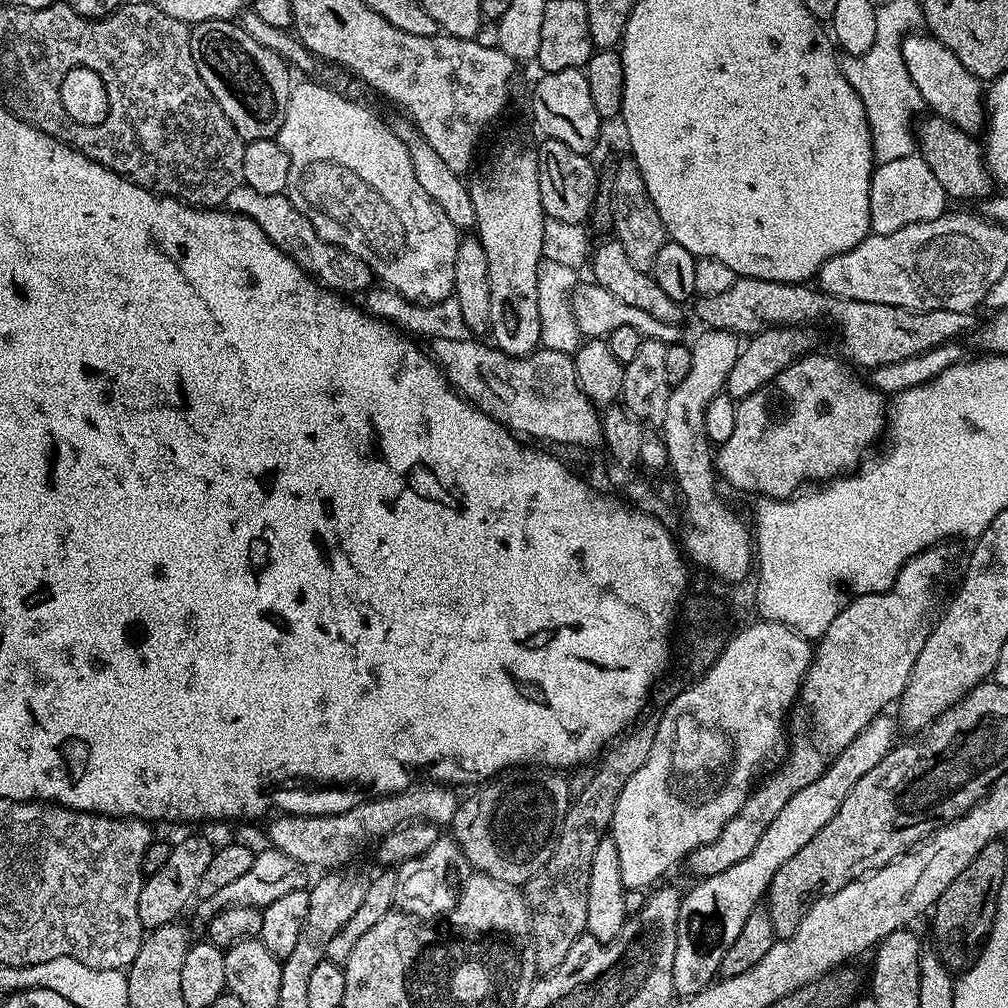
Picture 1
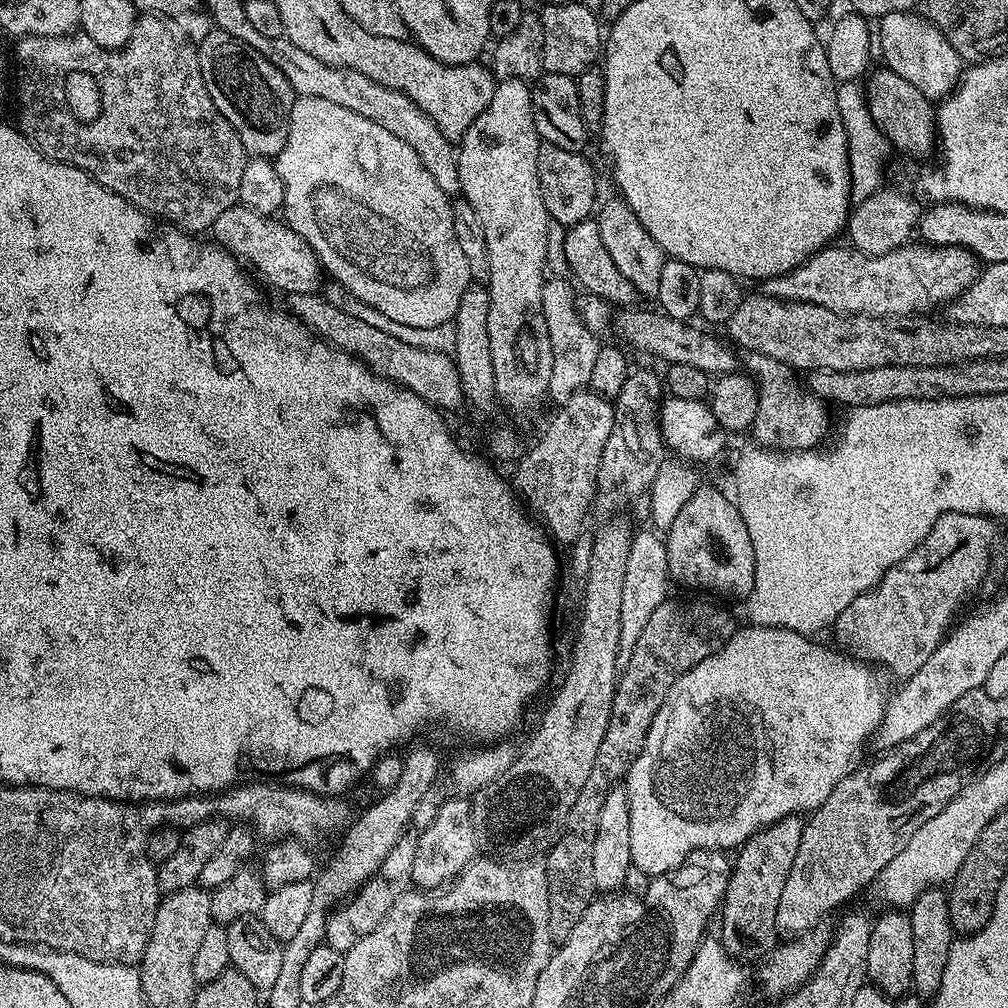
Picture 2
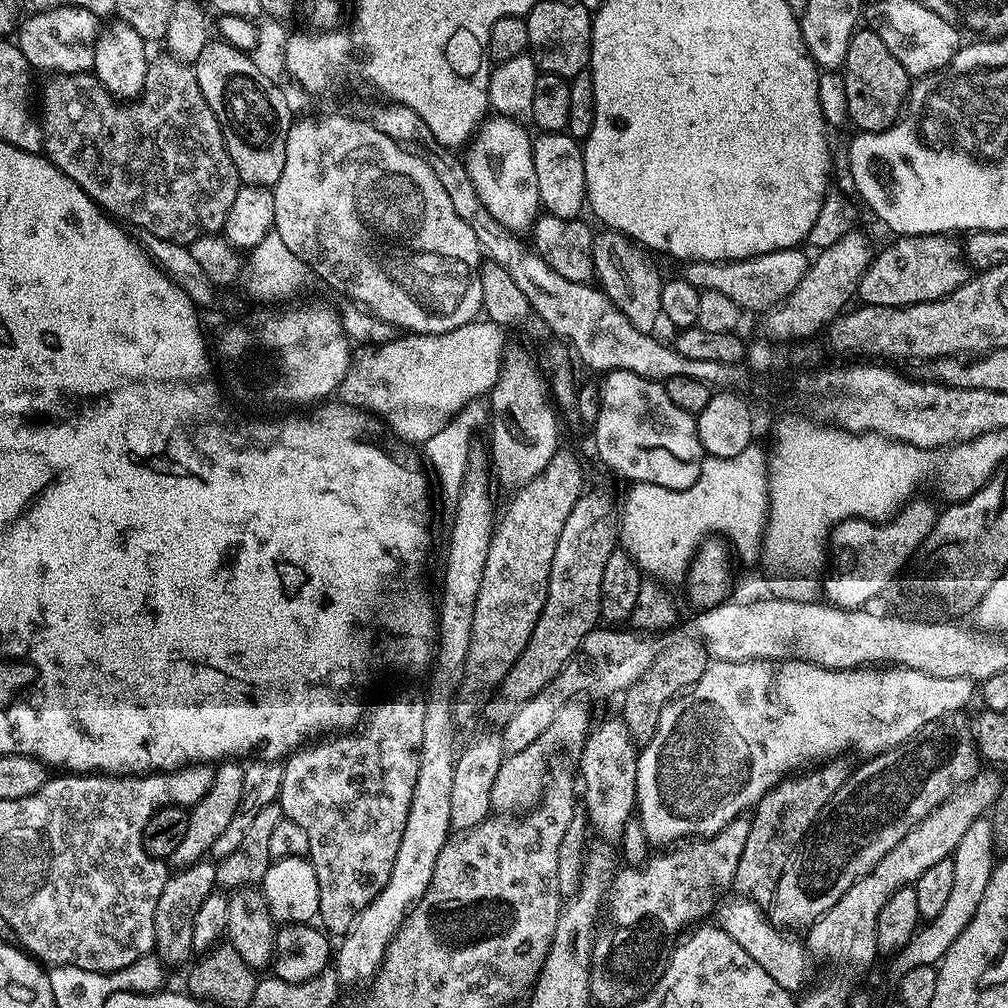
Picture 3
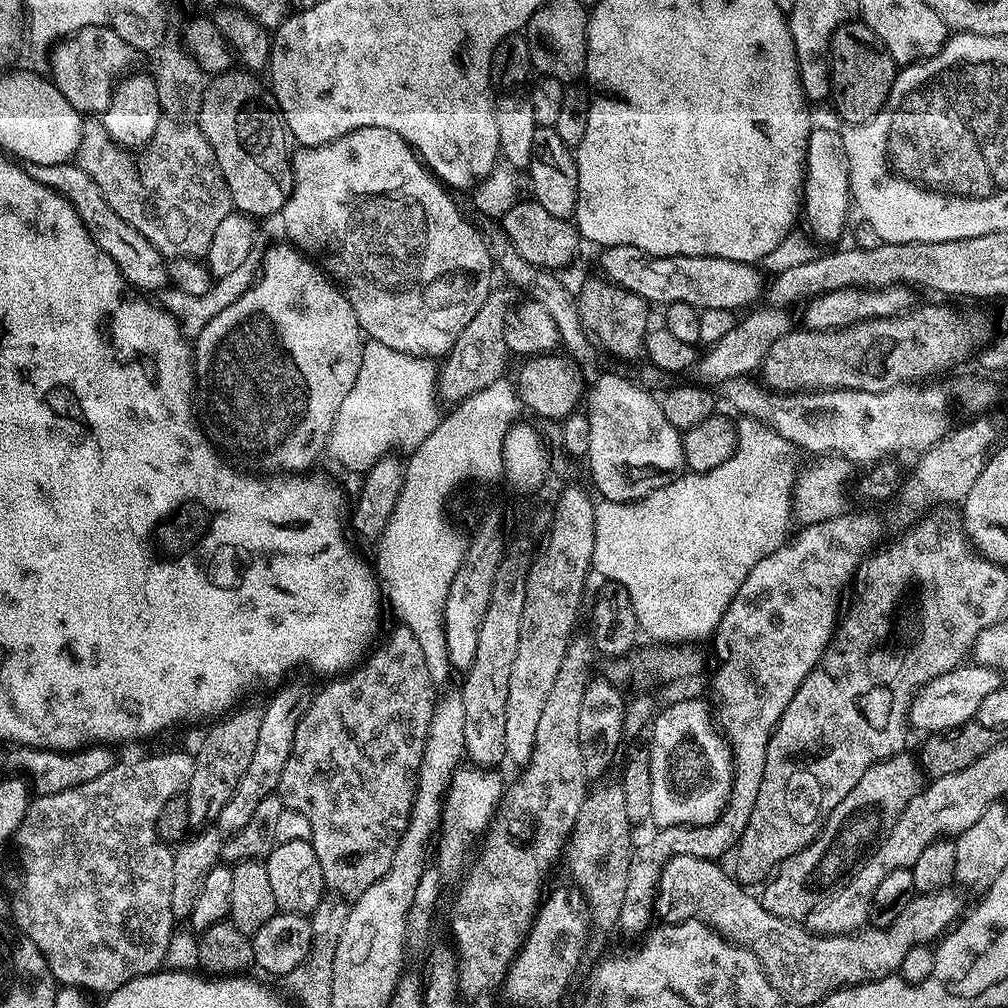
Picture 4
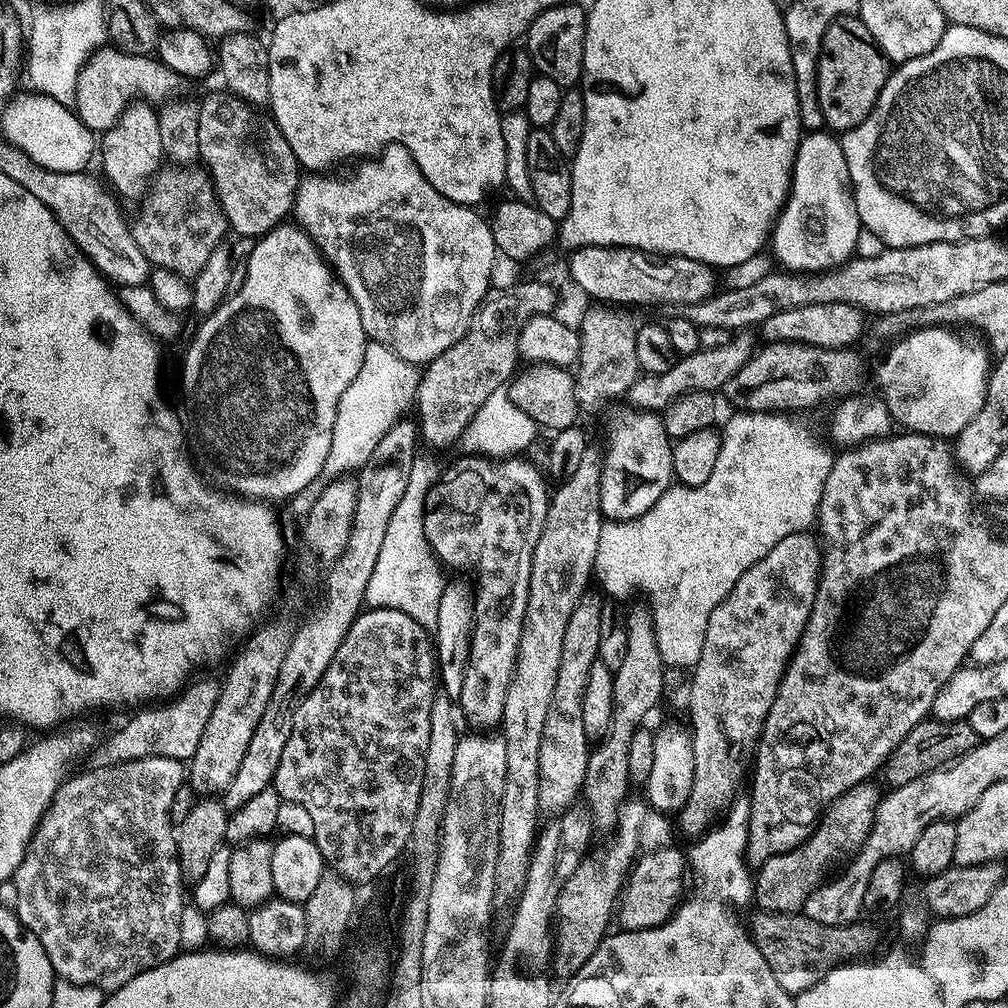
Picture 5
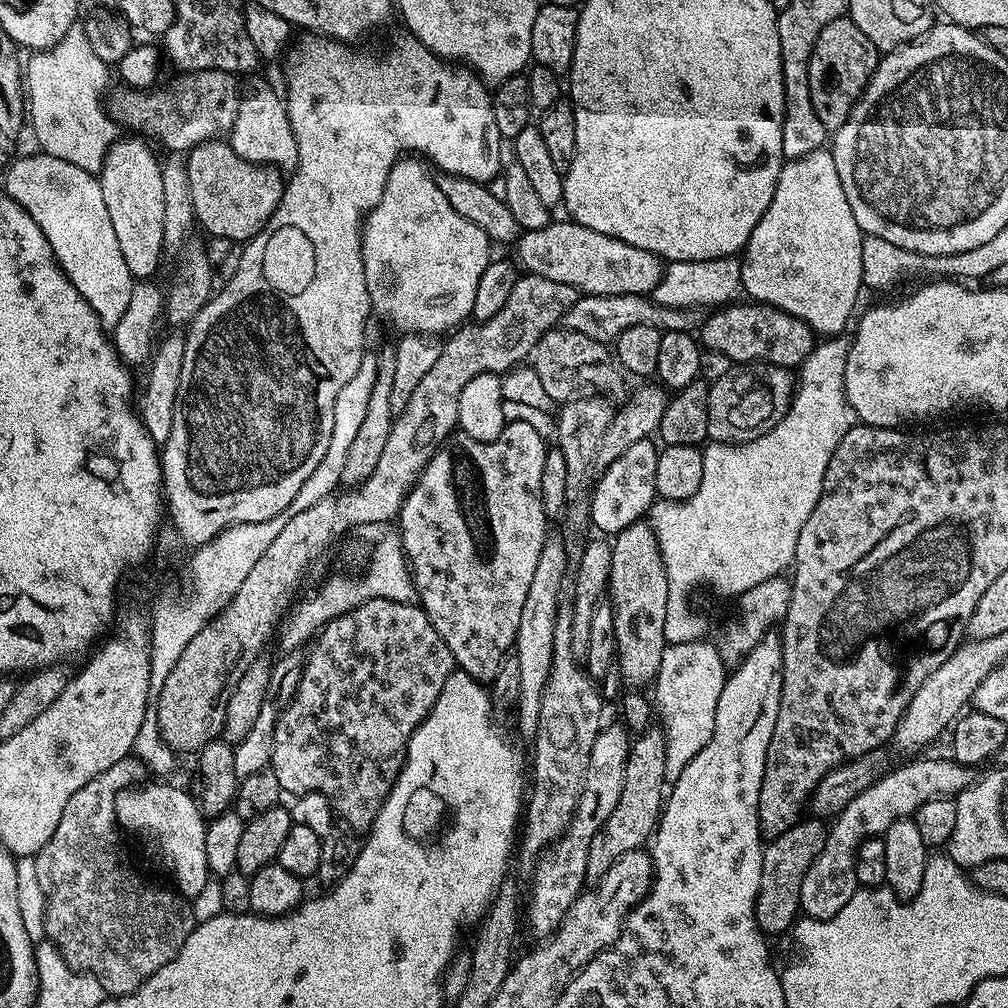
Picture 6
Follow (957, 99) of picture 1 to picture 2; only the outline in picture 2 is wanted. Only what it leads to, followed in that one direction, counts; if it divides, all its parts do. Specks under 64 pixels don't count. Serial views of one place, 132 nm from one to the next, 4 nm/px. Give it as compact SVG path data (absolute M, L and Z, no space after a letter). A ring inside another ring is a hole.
M899 12L879 17L878 52L884 55L883 63L892 72L897 72L910 86L918 86L926 99L939 102L956 91L962 75L960 56L946 42L944 35L932 25L931 20L912 12Z

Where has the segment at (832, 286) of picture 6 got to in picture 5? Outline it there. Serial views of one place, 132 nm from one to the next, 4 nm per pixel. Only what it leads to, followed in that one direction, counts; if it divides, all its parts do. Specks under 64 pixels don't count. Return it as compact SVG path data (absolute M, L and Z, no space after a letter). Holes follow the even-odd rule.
M821 130L801 135L800 145L792 163L792 178L788 186L788 198L780 215L776 217L770 233L770 252L781 269L792 274L824 274L836 270L856 256L856 243L862 227L858 218L858 206L854 202L852 183L846 170L848 156L842 154L840 140L831 131Z

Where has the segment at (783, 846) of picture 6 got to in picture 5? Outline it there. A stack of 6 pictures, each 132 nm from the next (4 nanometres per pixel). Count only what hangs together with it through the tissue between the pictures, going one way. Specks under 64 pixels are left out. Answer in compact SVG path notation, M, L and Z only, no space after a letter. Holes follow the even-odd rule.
M861 786L843 792L839 800L823 809L811 836L807 836L794 850L778 854L759 865L754 876L754 904L759 911L799 913L804 907L806 898L810 898L815 888L824 883L826 877L833 871L831 868L836 863L839 865L847 861L859 851L872 828L872 814L878 803L875 790L868 787Z

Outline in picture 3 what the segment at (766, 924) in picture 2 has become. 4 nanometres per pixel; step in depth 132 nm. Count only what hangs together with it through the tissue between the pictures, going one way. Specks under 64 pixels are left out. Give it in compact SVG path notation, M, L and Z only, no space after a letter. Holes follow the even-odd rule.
M828 762L795 778L781 780L756 803L750 816L750 835L746 846L742 846L742 858L738 858L738 870L734 870L732 879L732 888L740 895L737 897L757 906L771 905L774 890L794 849L812 831L816 815L842 787L845 775L846 768L840 762Z

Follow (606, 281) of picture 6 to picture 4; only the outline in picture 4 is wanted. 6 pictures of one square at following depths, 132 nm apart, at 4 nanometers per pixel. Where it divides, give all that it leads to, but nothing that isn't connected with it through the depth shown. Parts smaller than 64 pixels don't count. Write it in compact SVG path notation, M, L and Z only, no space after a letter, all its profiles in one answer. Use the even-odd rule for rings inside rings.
M634 246L604 248L601 253L600 268L604 271L601 273L612 283L634 293L636 296L641 296L652 306L656 306L656 304L657 306L663 306L670 302L690 302L690 306L701 310L705 308L744 310L755 305L757 303L755 300L759 296L761 299L766 292L765 273L754 264L743 264L742 262L734 262L726 258L714 258L713 256L653 256L650 258L648 253L638 250Z

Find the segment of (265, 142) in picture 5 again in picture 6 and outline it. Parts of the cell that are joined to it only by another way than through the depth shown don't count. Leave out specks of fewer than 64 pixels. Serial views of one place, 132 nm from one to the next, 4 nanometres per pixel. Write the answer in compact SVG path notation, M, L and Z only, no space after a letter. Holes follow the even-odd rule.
M227 139L208 140L193 148L187 153L186 163L195 223L200 228L204 227L209 237L233 242L252 240L263 230L280 205L286 183L280 169L251 164L238 158Z

